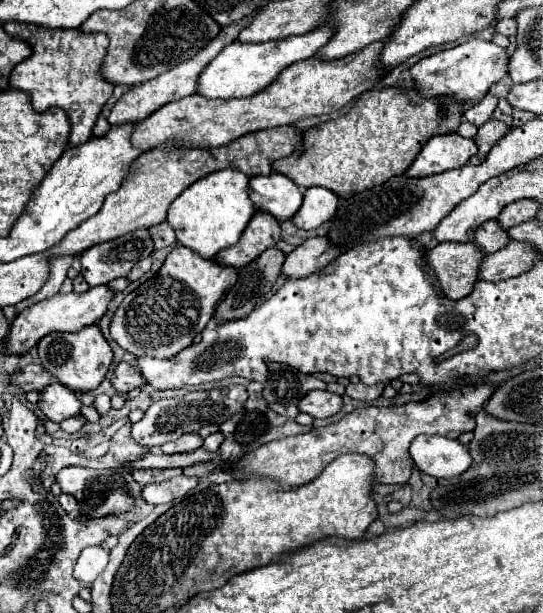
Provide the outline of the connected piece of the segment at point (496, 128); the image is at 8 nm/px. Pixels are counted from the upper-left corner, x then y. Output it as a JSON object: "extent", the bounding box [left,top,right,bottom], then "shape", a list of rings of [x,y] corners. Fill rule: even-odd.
{"extent":[473,120,511,160],"shape":[[[489,120],[489,122],[485,122],[485,124],[479,128],[477,136],[473,138],[475,144],[477,144],[477,148],[479,148],[477,158],[483,160],[483,158],[489,154],[489,150],[491,150],[503,136],[507,136],[509,130],[511,130],[511,128],[509,128],[505,122],[499,122],[499,120]]]}

